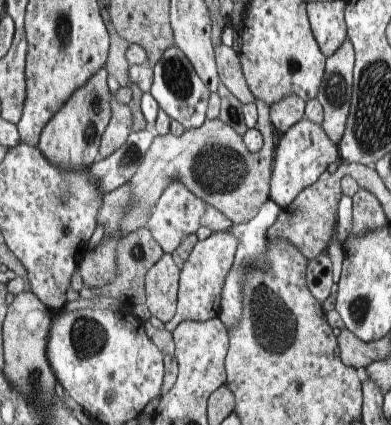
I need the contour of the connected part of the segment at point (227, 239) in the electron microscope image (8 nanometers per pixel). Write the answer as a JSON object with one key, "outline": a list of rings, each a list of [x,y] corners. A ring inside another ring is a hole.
{"outline":[[[228,232],[212,233],[204,241],[197,240],[186,263],[179,273],[179,288],[177,291],[177,309],[170,321],[165,323],[168,331],[185,320],[205,322],[210,318],[218,318],[221,313],[221,294],[225,287],[225,280],[235,261],[238,239]]]}

